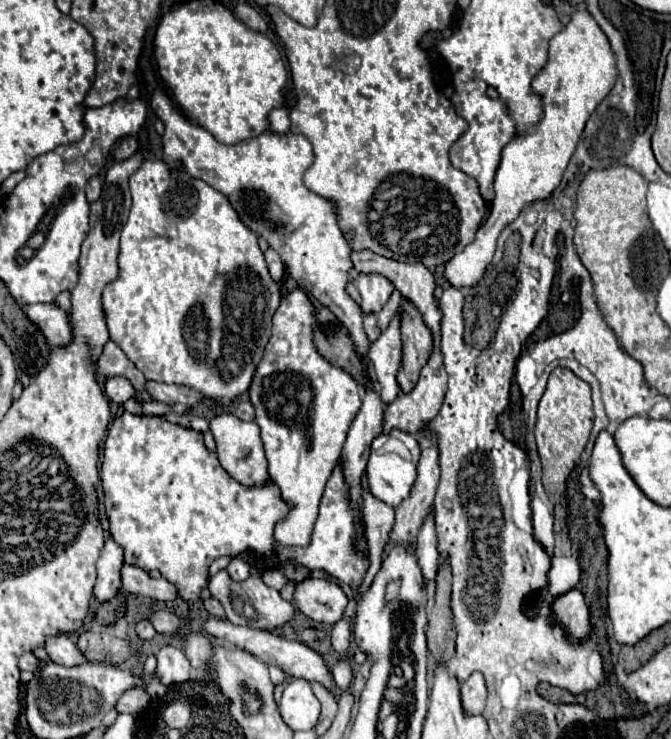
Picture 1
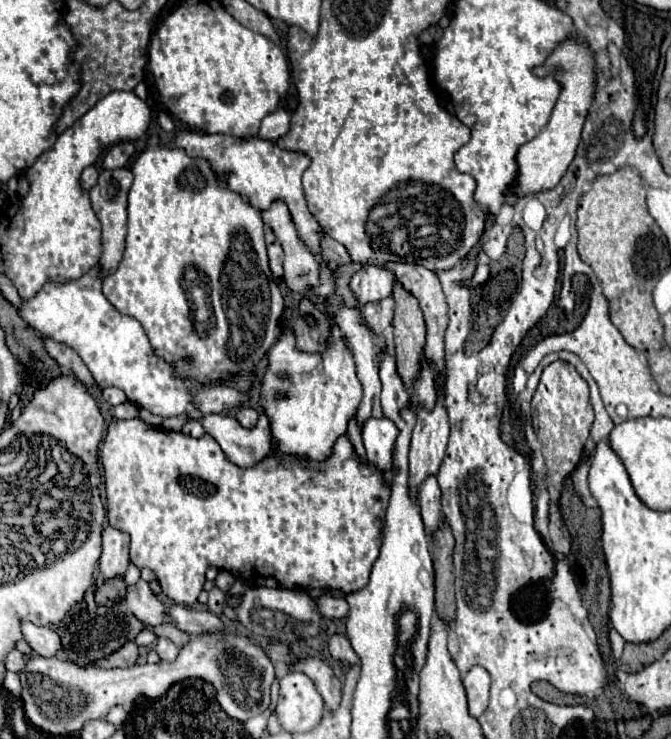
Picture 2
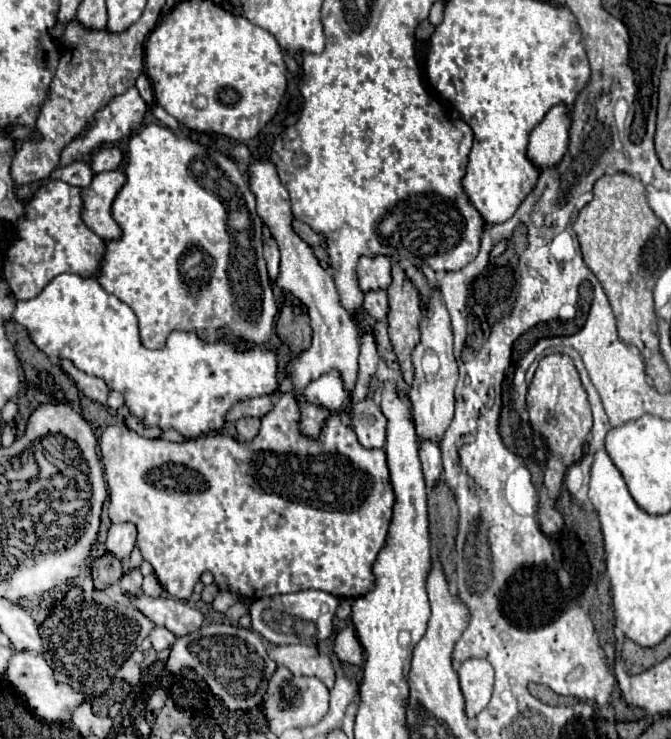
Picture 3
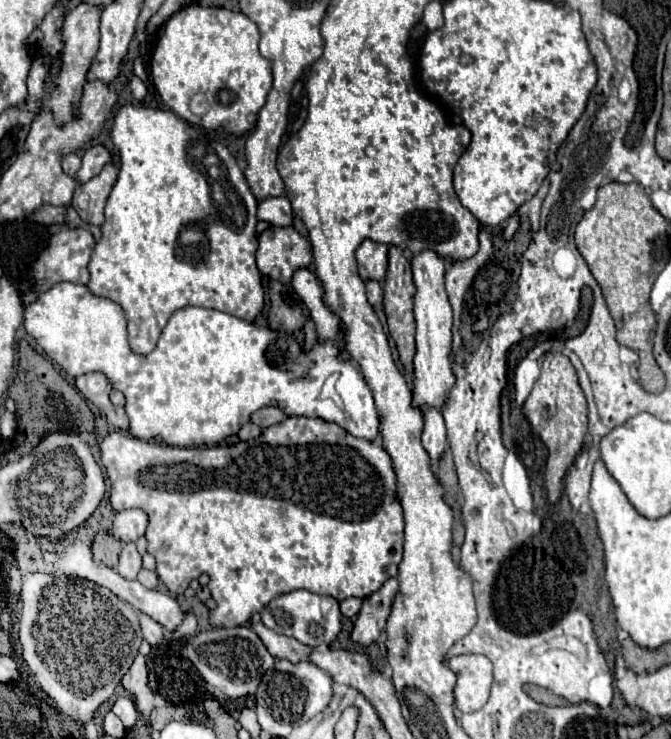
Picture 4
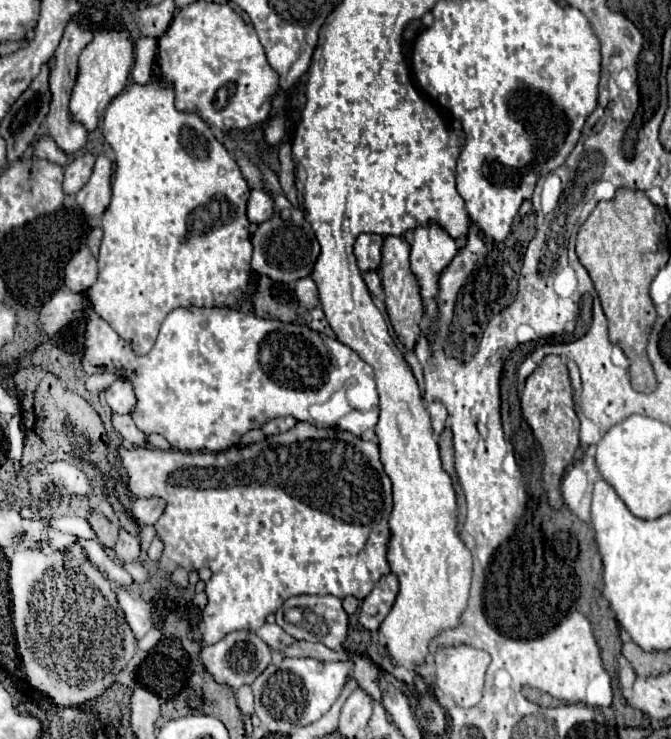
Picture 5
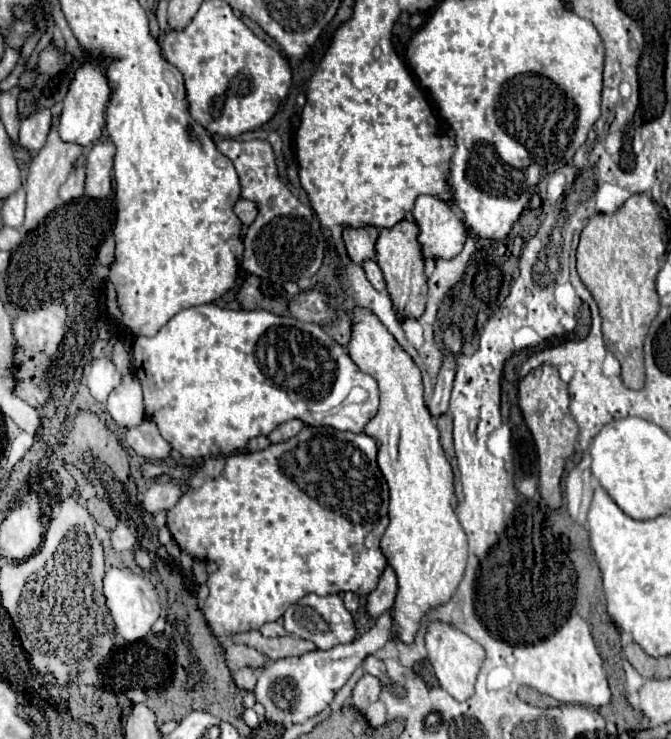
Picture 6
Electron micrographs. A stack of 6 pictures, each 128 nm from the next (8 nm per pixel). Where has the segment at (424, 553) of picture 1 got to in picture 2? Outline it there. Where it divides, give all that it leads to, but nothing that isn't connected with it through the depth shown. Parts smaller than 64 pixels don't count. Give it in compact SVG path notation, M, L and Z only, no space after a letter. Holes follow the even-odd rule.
M428 476L418 490L418 502L422 508L422 518L426 532L432 534L442 524L442 510L440 510L440 486L436 476Z

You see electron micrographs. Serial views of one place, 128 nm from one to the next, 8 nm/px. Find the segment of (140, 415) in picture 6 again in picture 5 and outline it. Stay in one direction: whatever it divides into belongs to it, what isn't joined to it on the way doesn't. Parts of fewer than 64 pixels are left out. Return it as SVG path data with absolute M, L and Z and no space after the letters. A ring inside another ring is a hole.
M118 378L106 390L106 404L114 414L130 414L136 406L136 394L132 392L132 384L126 378Z

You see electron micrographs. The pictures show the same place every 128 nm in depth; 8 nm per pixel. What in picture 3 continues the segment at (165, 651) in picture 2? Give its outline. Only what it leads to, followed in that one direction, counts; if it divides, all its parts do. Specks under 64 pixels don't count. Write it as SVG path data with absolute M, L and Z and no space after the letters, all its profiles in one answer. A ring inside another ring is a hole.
M154 626L148 638L150 638L152 648L154 648L156 652L160 652L160 650L164 650L164 648L168 648L168 646L172 646L172 644L176 642L176 636L174 636L170 630L162 628L162 626Z

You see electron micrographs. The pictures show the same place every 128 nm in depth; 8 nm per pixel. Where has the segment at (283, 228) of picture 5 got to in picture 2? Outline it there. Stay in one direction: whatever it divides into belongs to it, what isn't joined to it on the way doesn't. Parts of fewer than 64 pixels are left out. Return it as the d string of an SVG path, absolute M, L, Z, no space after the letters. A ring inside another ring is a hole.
M270 244L268 246L268 256L270 256L270 270L276 278L282 276L282 258L284 258L284 252L280 248L280 244Z

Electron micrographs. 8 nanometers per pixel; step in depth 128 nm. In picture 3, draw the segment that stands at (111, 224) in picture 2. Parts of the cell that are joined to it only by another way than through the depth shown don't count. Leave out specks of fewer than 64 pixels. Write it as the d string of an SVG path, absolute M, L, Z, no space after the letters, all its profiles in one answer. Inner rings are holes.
M120 170L100 172L92 178L92 184L82 190L82 220L96 232L102 240L112 240L120 236L120 226L110 216L112 200L124 184L124 174Z

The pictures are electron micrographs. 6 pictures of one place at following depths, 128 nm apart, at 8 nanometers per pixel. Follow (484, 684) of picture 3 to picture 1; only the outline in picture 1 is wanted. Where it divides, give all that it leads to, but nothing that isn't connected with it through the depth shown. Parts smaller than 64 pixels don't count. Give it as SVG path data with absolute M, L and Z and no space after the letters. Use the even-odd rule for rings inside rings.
M474 672L466 682L462 682L462 704L466 714L482 714L486 704L486 686L480 672Z

